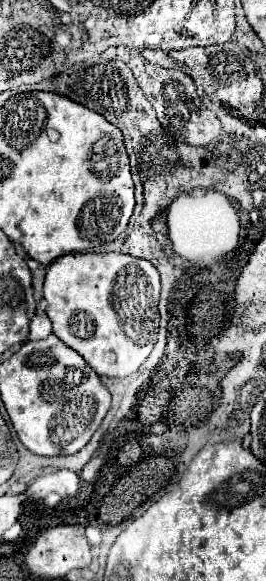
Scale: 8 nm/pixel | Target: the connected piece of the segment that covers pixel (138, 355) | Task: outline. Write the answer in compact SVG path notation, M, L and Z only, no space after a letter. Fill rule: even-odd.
M122 253L64 255L56 259L46 273L44 299L48 301L46 315L54 325L54 335L78 351L100 377L132 375L156 343L154 329L158 329L156 305L160 299L160 275L146 259ZM104 299L114 305L126 303L124 311L118 311L118 305L110 309L114 311L114 323L104 319ZM132 309L138 309L138 315L132 315Z

